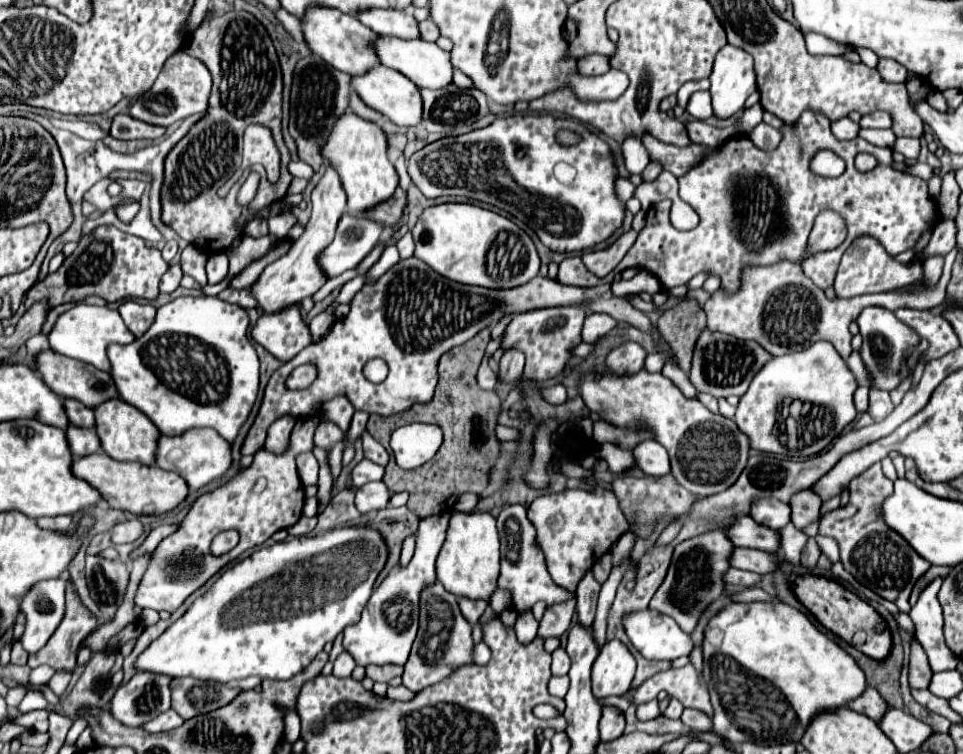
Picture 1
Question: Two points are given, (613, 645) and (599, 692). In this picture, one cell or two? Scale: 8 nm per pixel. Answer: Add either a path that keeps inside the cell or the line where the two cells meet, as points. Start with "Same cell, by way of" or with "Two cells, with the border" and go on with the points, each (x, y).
Same cell, by way of (611, 673), (600, 693)

